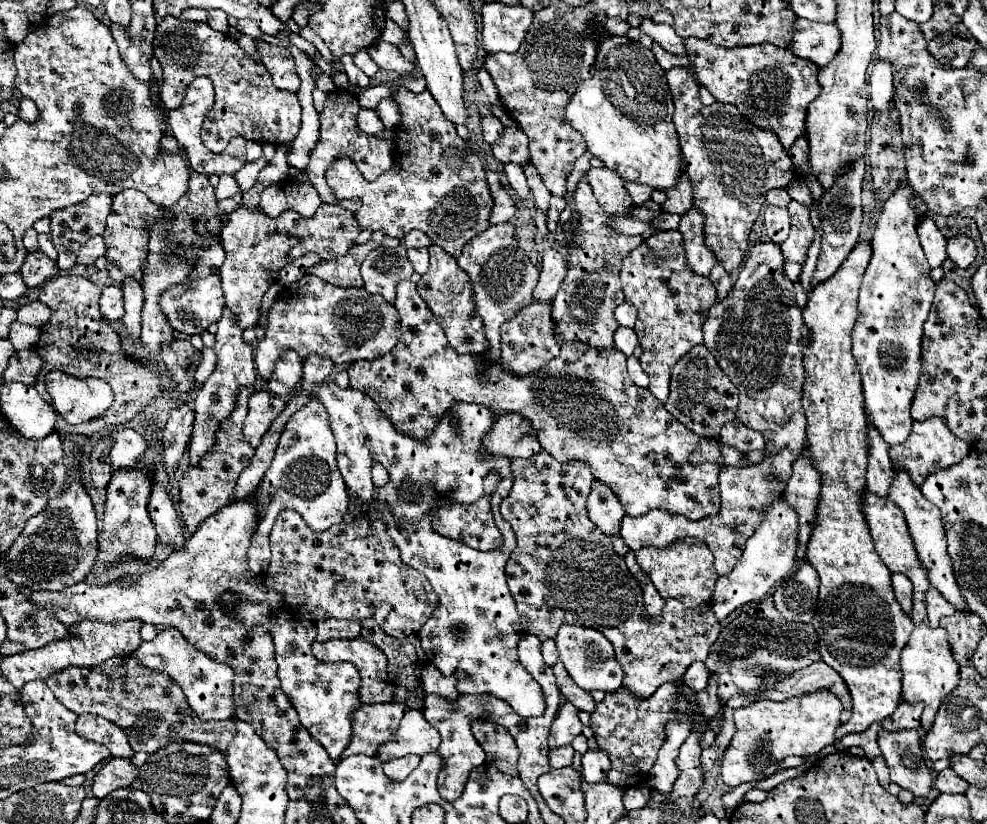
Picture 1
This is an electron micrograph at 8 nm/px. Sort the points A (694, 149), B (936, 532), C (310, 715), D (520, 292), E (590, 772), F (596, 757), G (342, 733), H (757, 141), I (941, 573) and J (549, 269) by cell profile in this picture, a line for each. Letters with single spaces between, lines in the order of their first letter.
A H
B I
C G
D
E F
J

